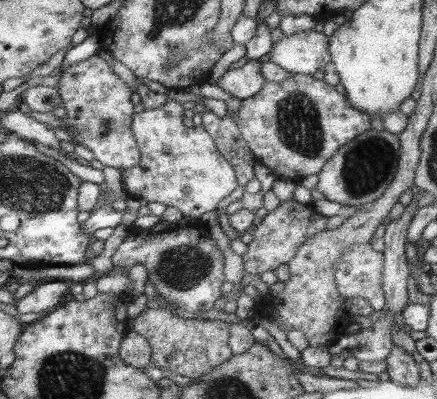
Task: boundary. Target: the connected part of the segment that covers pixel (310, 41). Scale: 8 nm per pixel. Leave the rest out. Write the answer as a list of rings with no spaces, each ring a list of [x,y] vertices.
[[[299,30],[295,34],[283,34],[273,42],[269,62],[287,70],[289,74],[313,74],[323,70],[331,62],[329,36],[315,30]]]

